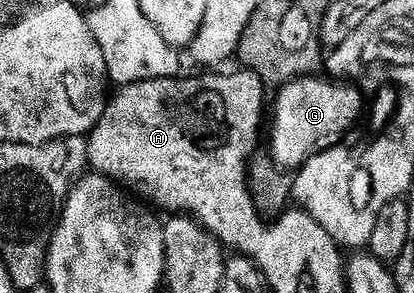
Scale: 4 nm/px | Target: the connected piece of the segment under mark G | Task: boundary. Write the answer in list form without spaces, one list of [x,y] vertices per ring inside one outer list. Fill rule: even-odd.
[[[296,77],[278,91],[280,94],[275,102],[275,127],[271,130],[269,143],[277,164],[292,172],[298,171],[300,166],[304,166],[321,151],[337,145],[342,139],[339,137],[349,133],[354,128],[355,121],[363,114],[364,91],[358,85],[340,84],[326,77],[303,77]]]

